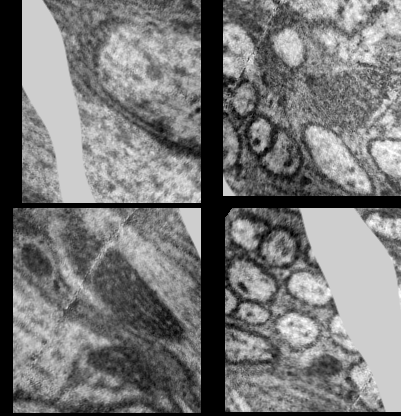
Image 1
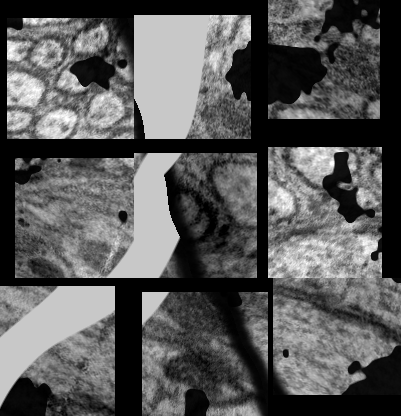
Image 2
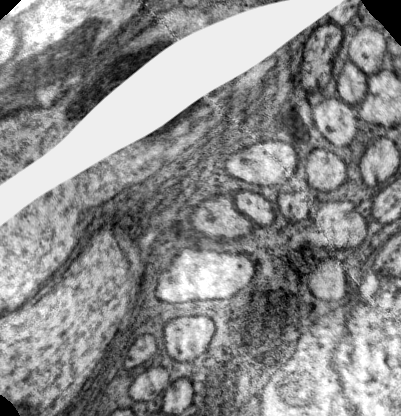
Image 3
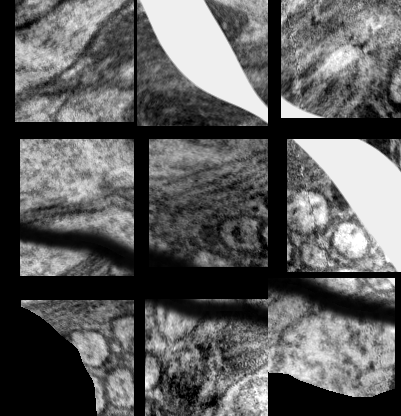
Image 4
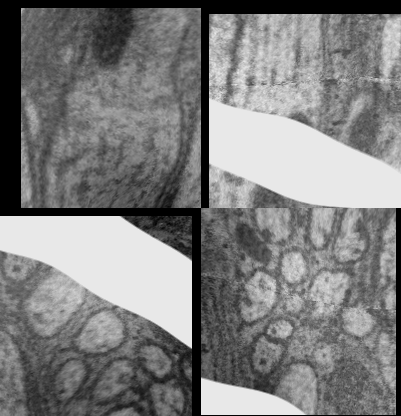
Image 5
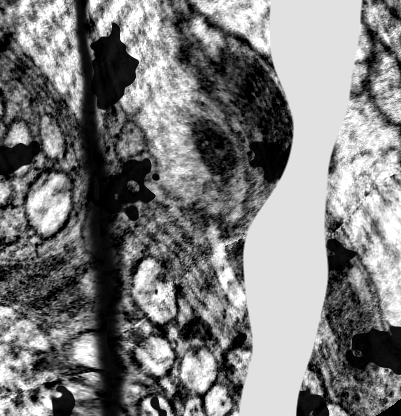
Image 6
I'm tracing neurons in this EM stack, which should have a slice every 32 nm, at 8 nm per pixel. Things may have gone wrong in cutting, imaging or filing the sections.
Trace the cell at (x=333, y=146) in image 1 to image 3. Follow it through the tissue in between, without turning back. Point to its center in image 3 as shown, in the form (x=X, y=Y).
(x=204, y=274)

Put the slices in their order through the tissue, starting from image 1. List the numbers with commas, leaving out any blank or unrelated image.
1, 2, 3, 4, 5, 6

